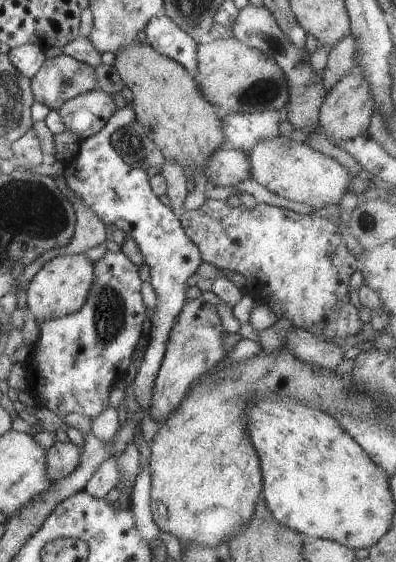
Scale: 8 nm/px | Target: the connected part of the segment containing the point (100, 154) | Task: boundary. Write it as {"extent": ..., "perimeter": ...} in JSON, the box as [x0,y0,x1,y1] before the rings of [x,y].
{"extent":[62,107,202,416],"perimeter":[[[130,107],[118,108],[97,134],[80,141],[77,154],[64,165],[62,175],[72,195],[88,206],[104,225],[123,230],[127,238],[137,243],[144,263],[150,268],[150,283],[156,290],[158,303],[149,344],[134,383],[136,400],[145,416],[150,409],[152,386],[166,353],[169,331],[187,300],[187,278],[197,272],[202,256],[183,230],[179,216],[153,192],[147,173],[125,164],[112,145],[113,134],[135,120],[135,111]]]}

